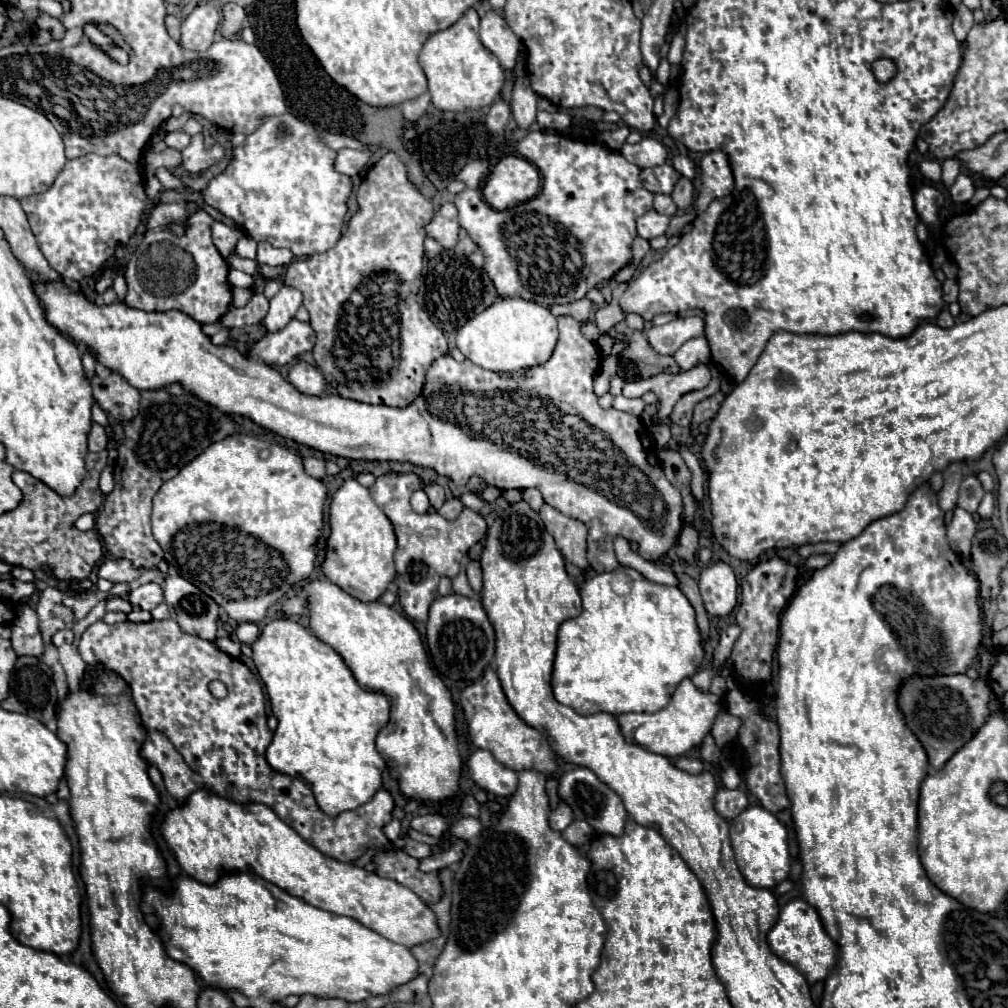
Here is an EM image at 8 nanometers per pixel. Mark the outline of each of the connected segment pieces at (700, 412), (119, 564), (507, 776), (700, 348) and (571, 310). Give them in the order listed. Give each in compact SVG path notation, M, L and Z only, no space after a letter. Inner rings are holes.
M708 398L708 400L704 400L704 402L700 402L696 406L694 418L692 418L692 430L694 430L694 434L698 434L698 424L710 420L714 416L714 412L716 412L716 404L712 404L712 398Z
M104 560L98 568L98 576L110 582L132 582L134 578L140 576L136 568L128 560Z
M476 750L468 758L468 772L480 788L498 798L512 796L518 784L516 772L502 766L488 750Z
M698 336L698 338L688 340L684 346L680 346L680 348L676 350L674 360L676 360L676 364L678 364L682 370L690 370L690 368L694 368L696 364L708 362L708 360L710 360L710 348L708 348L706 338L704 338L704 336Z
M582 298L582 300L578 300L578 302L570 302L570 304L566 304L566 306L552 306L552 314L554 314L554 316L570 314L570 316L576 318L578 322L582 322L582 320L588 320L590 308L592 308L592 302L586 300L586 298Z

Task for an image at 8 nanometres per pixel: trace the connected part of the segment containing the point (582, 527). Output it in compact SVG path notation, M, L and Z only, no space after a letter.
M544 504L540 508L540 518L546 524L546 530L554 536L558 550L562 552L562 556L576 564L578 568L586 568L588 560L586 560L586 524L578 522L576 518L564 516L560 510L554 510L554 506Z

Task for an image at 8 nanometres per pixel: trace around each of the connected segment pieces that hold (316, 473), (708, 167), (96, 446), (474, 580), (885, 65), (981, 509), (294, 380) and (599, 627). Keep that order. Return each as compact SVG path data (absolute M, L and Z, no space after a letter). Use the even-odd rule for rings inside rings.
M316 456L304 458L304 468L306 468L306 472L308 472L312 478L324 478L324 476L326 476L324 460L322 460L322 458L316 458Z
M722 150L708 152L700 162L700 196L698 196L698 212L702 212L714 198L724 198L734 190L734 176L730 168L728 154Z
M92 424L92 430L90 430L90 434L88 434L88 450L90 450L90 452L104 450L104 448L106 448L106 442L108 442L106 430L104 430L100 424Z
M470 562L468 568L466 568L466 576L468 576L468 582L470 582L472 590L480 592L482 590L482 568L480 568L480 562Z
M878 58L874 62L872 70L874 70L874 76L878 78L878 82L882 82L882 84L890 82L890 78L894 78L894 74L896 74L896 66L894 66L894 62L890 62L890 58Z
M988 492L988 494L984 494L984 498L978 506L978 514L980 514L980 518L990 518L992 512L994 512L994 496Z
M296 362L290 370L288 380L302 394L310 394L310 396L324 396L326 394L328 382L326 382L324 374L320 372L318 366L312 366L308 362Z
M622 570L622 574L628 576L628 578L622 579L630 580L630 592L624 594L624 596L614 592L614 588L612 588L612 572L588 576L580 586L580 596L582 596L582 612L580 612L580 616L562 622L560 630L558 630L558 648L556 648L556 660L554 660L554 672L552 672L552 692L554 692L554 698L560 704L566 704L566 706L574 708L578 714L608 712L608 714L618 716L618 714L624 714L624 712L658 712L670 702L670 696L676 690L676 686L684 678L694 676L696 668L700 666L700 662L704 658L704 648L700 644L702 638L700 638L700 630L696 626L696 614L694 614L694 608L690 606L688 598L682 594L682 590L676 588L676 586L662 586L662 584L650 582L636 570Z

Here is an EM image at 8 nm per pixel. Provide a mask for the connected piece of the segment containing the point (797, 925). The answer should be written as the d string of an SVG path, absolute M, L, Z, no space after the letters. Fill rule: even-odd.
M792 900L780 910L780 918L776 926L768 932L768 944L772 952L782 958L784 962L790 962L806 980L808 984L815 984L818 980L824 980L834 966L836 958L836 944L826 934L818 912L804 900Z

